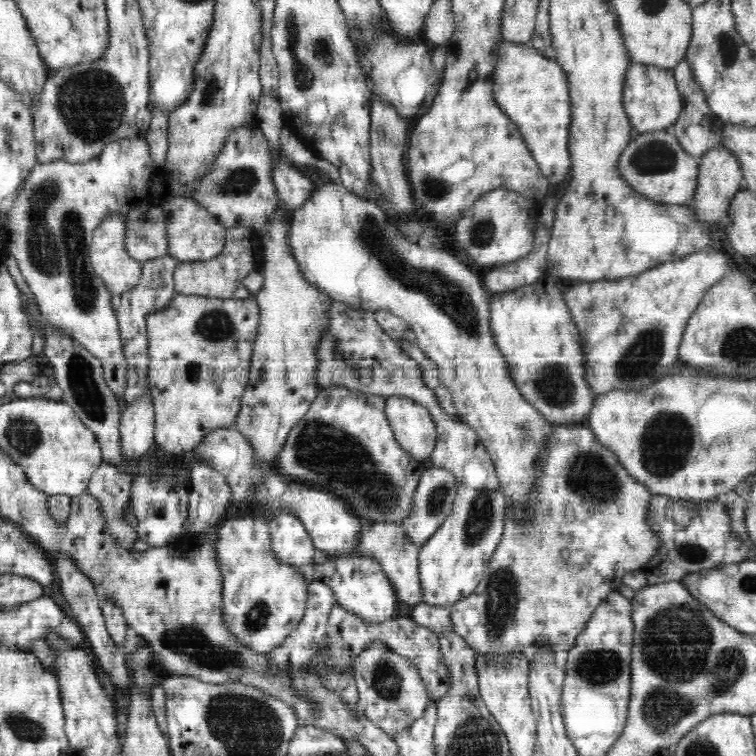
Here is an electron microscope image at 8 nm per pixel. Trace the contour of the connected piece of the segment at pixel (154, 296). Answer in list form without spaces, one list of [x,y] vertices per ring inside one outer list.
[[[162,256],[141,263],[142,272],[140,282],[124,294],[118,295],[113,301],[113,307],[118,317],[118,327],[123,346],[123,353],[127,362],[127,387],[124,405],[131,405],[142,395],[150,393],[147,319],[150,314],[158,313],[166,308],[176,295],[173,272],[181,262],[173,257]]]

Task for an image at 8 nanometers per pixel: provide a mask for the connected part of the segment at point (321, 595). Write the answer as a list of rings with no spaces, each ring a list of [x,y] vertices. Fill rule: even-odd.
[[[312,580],[307,589],[309,595],[302,620],[298,623],[296,630],[290,632],[285,641],[270,652],[271,664],[275,664],[278,669],[305,669],[310,664],[311,657],[319,652],[320,646],[325,642],[329,626],[329,614],[337,600],[330,587],[318,580]]]

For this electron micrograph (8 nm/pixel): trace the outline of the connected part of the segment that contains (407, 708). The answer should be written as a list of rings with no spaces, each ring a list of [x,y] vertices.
[[[370,643],[354,663],[353,674],[360,696],[359,709],[383,732],[396,736],[422,718],[426,707],[433,702],[421,681],[420,674],[409,659],[389,649],[384,643]]]

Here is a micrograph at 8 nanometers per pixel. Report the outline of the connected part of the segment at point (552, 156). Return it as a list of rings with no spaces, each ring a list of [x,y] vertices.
[[[498,44],[498,64],[492,72],[492,89],[500,108],[520,129],[550,190],[565,180],[570,170],[568,136],[572,122],[570,87],[566,71],[556,59],[549,59],[529,44]]]

